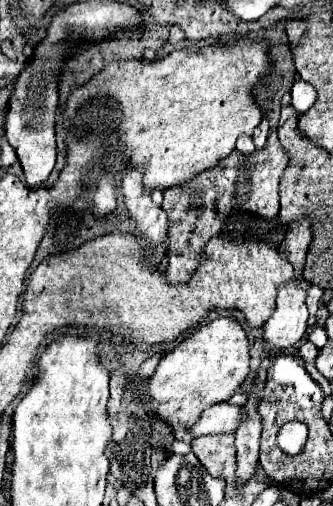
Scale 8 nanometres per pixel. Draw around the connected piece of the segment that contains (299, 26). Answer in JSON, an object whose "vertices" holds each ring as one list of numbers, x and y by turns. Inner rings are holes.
{"vertices":[[302,18,286,22,286,32,288,32,288,38,290,38,290,46,294,46,302,38,302,34,306,30,308,30,308,26,306,26,306,22]]}

